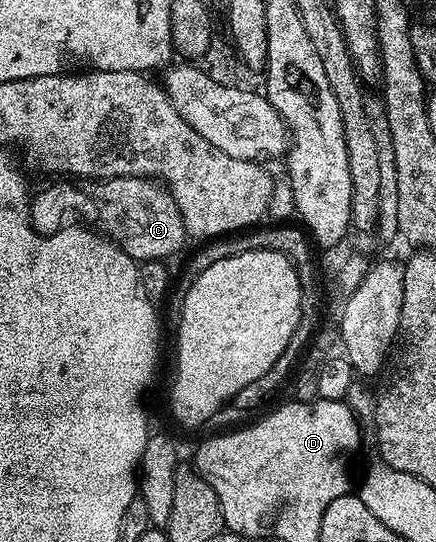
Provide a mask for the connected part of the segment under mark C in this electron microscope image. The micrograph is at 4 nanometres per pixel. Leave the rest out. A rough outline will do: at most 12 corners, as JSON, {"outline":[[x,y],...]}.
{"outline":[[123,180],[120,199],[79,199],[56,181],[31,200],[39,235],[75,224],[95,230],[144,265],[189,238],[168,188]]}

